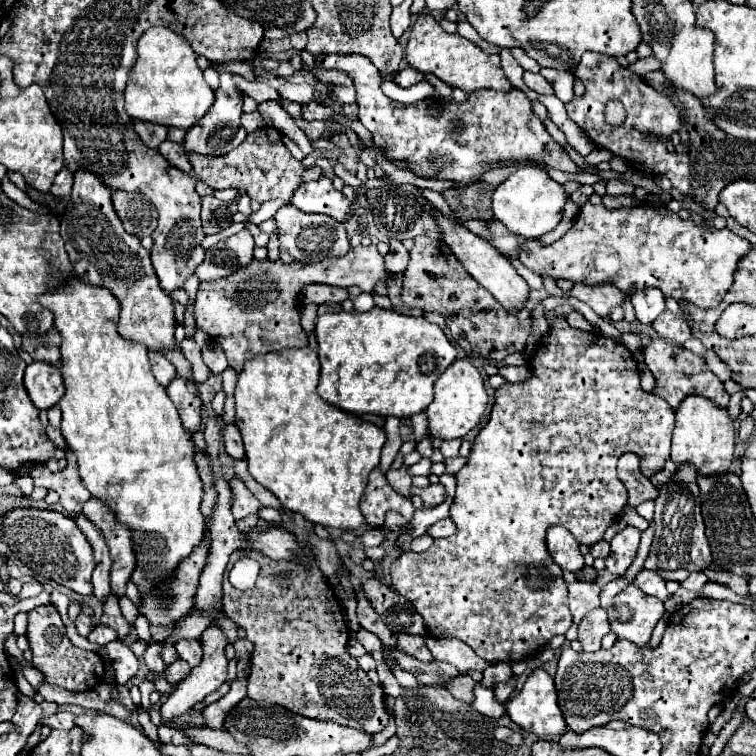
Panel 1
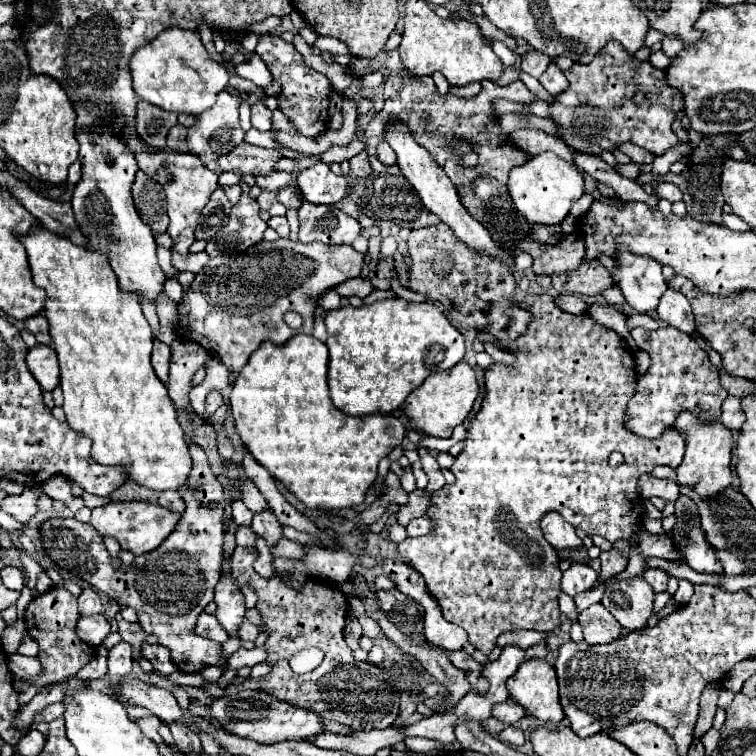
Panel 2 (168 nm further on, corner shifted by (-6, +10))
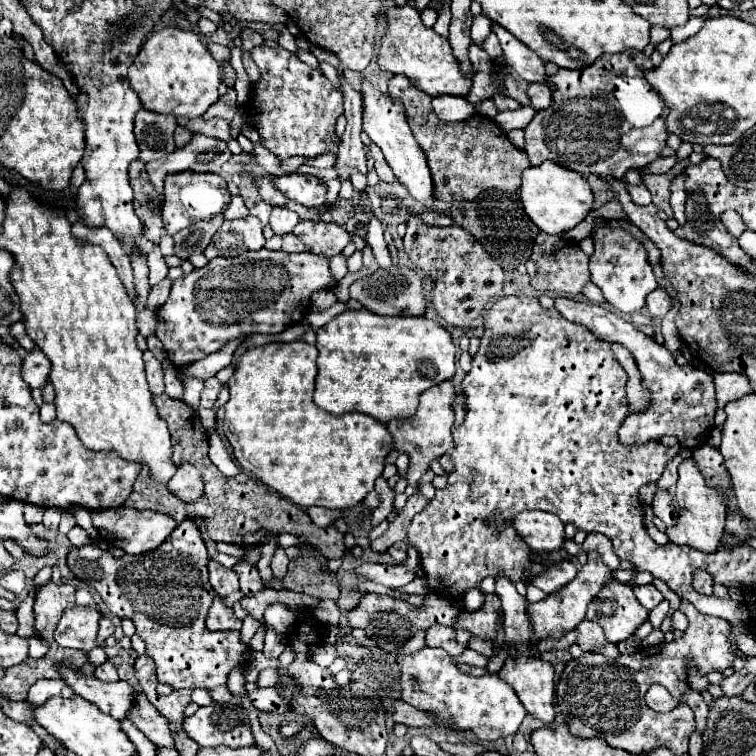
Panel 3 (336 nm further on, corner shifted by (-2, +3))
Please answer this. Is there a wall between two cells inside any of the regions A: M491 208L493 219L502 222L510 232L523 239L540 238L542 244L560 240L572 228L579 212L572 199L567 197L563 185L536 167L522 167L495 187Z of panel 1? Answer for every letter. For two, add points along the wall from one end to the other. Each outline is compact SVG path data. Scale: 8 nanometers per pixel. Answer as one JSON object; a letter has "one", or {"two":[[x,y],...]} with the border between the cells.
{"A":{"two":[[567,197],[559,221],[549,232],[540,238]]}}

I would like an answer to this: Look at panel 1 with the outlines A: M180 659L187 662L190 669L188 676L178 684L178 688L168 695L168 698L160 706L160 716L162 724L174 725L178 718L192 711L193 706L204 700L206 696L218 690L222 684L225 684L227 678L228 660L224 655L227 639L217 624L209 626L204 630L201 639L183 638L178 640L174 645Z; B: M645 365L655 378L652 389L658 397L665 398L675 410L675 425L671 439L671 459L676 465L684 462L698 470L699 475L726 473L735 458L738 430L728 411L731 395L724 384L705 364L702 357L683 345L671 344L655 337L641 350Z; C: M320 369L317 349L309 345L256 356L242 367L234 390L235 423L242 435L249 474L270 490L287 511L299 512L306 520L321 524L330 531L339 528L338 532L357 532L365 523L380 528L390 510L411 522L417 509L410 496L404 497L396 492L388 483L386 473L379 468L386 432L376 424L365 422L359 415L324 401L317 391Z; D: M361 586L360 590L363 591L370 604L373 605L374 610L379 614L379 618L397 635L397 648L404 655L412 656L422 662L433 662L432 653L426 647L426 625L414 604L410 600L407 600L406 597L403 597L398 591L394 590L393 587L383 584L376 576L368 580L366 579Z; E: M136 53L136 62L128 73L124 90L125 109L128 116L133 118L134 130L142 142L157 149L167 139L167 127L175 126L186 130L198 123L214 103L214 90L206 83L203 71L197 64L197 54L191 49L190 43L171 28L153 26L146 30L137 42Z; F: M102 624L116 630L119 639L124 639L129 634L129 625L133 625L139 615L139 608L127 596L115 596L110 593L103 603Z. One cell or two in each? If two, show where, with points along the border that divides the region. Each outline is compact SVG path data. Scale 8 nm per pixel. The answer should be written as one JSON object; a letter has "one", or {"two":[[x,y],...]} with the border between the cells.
{"A":{"two":[[200,640],[201,660],[190,668]]},"B":{"two":[[726,407],[717,405],[710,398],[699,393],[688,393],[679,402],[675,410]]},"C":{"two":[[378,467],[368,475],[365,489],[359,501],[360,512],[366,522]]},"D":{"two":[[397,635],[400,632],[404,632],[411,634],[422,633],[425,636]]},"E":{"two":[[133,120],[137,118],[139,120],[156,121],[166,127]]},"F":{"two":[[119,597],[117,605],[124,619],[129,624]]}}

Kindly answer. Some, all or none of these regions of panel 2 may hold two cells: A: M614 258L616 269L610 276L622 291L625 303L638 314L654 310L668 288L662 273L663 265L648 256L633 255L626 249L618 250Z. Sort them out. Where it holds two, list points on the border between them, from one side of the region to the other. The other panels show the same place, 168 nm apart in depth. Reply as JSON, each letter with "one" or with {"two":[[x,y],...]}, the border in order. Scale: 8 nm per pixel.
{"A":"one"}

